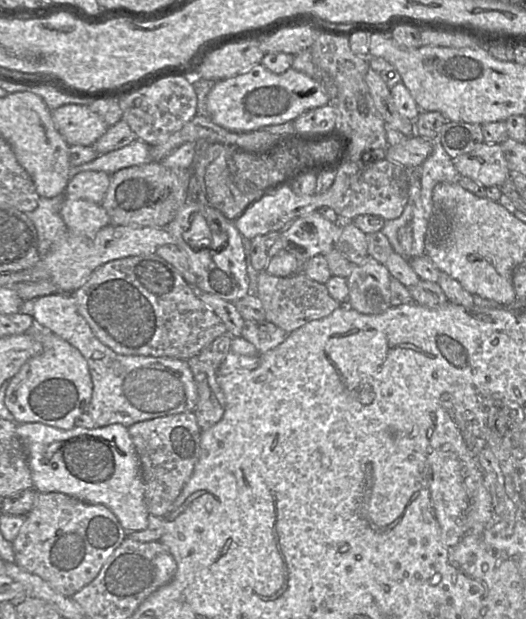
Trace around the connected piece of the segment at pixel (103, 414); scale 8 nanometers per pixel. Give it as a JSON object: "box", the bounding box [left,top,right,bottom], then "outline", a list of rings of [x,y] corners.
{"box":[32,292,198,427],"outline":[[[57,292],[35,299],[32,310],[34,322],[50,329],[54,334],[76,347],[88,363],[93,392],[86,409],[98,427],[120,423],[129,427],[137,422],[183,412],[194,412],[198,401],[197,386],[187,360],[173,357],[118,354],[102,343],[93,333],[87,321],[77,310],[70,294]]]}

